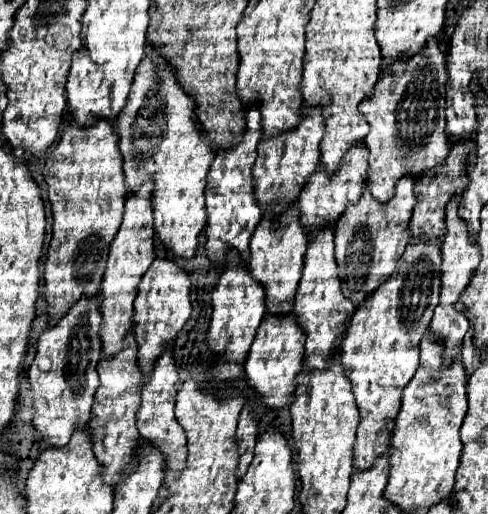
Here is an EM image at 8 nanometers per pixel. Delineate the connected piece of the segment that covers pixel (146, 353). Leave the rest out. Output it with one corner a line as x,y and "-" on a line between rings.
157,257
149,271
143,275
139,285
139,295
135,299
135,339
137,339
137,363
143,373
151,371
155,361
161,357
161,353
171,345
183,325
187,323
191,315
191,303
189,303
189,285
191,279
185,271
179,269
179,265
167,257

